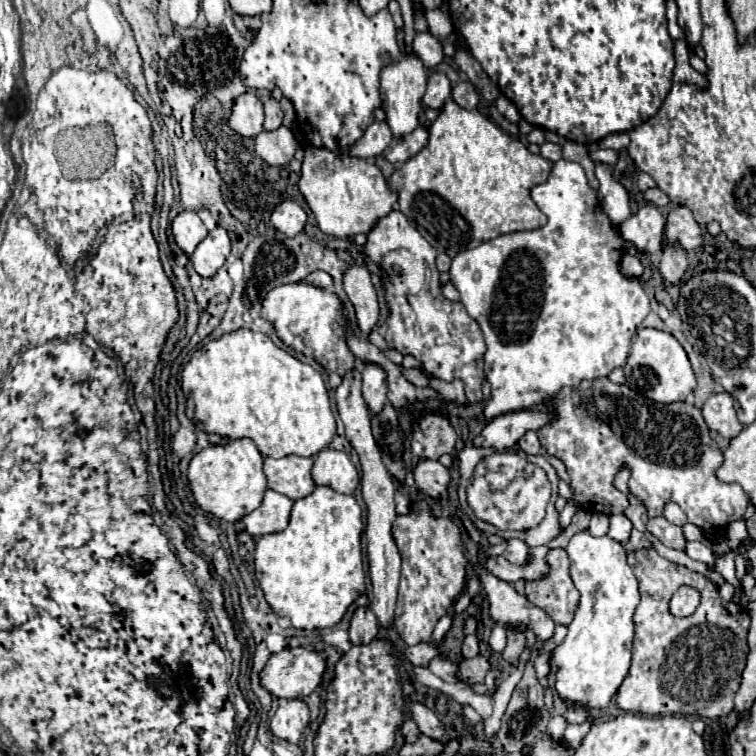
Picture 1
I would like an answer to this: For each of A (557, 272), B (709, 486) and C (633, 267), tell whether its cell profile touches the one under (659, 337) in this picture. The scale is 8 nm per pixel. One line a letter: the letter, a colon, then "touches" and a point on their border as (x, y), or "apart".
A: touches (630, 346)
B: touches (650, 398)
C: apart

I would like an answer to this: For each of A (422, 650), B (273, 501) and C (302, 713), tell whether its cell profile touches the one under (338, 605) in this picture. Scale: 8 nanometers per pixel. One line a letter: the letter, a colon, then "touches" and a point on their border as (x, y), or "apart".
A: apart
B: touches (284, 528)
C: apart

